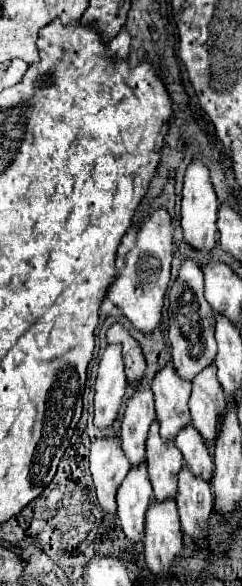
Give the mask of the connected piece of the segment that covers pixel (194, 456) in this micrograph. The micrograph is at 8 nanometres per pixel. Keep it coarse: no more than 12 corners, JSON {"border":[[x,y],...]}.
{"border":[[192,425],[174,443],[184,465],[210,481],[214,465],[202,435]]}

